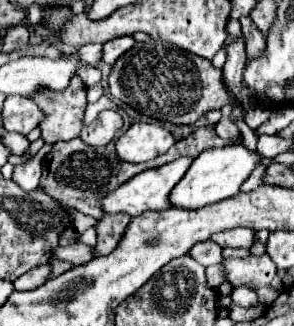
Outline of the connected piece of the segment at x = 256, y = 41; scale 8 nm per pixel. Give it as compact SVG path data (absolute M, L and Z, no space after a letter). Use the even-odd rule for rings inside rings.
M249 16L239 18L239 22L241 22L243 34L247 38L247 54L249 54L249 58L261 54L261 50L265 50L265 36L263 36L263 32L259 32L255 28L255 22L251 22Z

